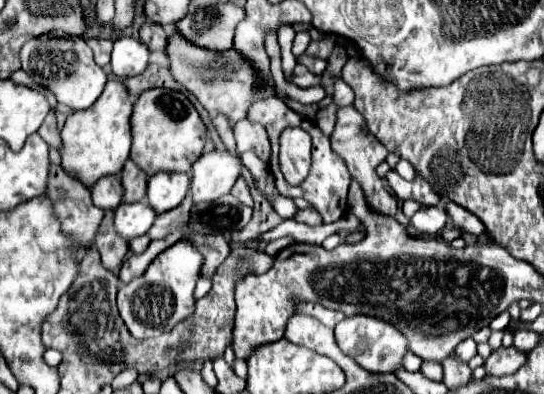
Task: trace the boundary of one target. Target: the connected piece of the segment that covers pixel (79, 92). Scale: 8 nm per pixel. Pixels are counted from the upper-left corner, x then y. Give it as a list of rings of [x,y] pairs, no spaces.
[[[51,32],[43,34],[31,42],[27,42],[21,50],[21,68],[29,70],[29,74],[47,90],[51,90],[59,104],[65,104],[73,110],[87,110],[95,104],[101,96],[107,74],[101,66],[95,64],[91,48],[85,44],[83,38],[65,34],[65,32]]]

